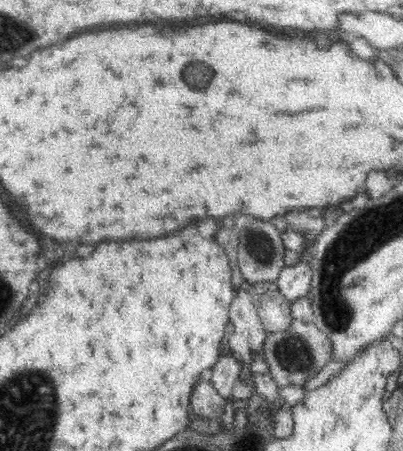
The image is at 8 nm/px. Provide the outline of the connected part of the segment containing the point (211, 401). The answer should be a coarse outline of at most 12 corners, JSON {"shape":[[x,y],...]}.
{"shape":[[199,380],[190,409],[200,418],[221,417],[225,397]]}

